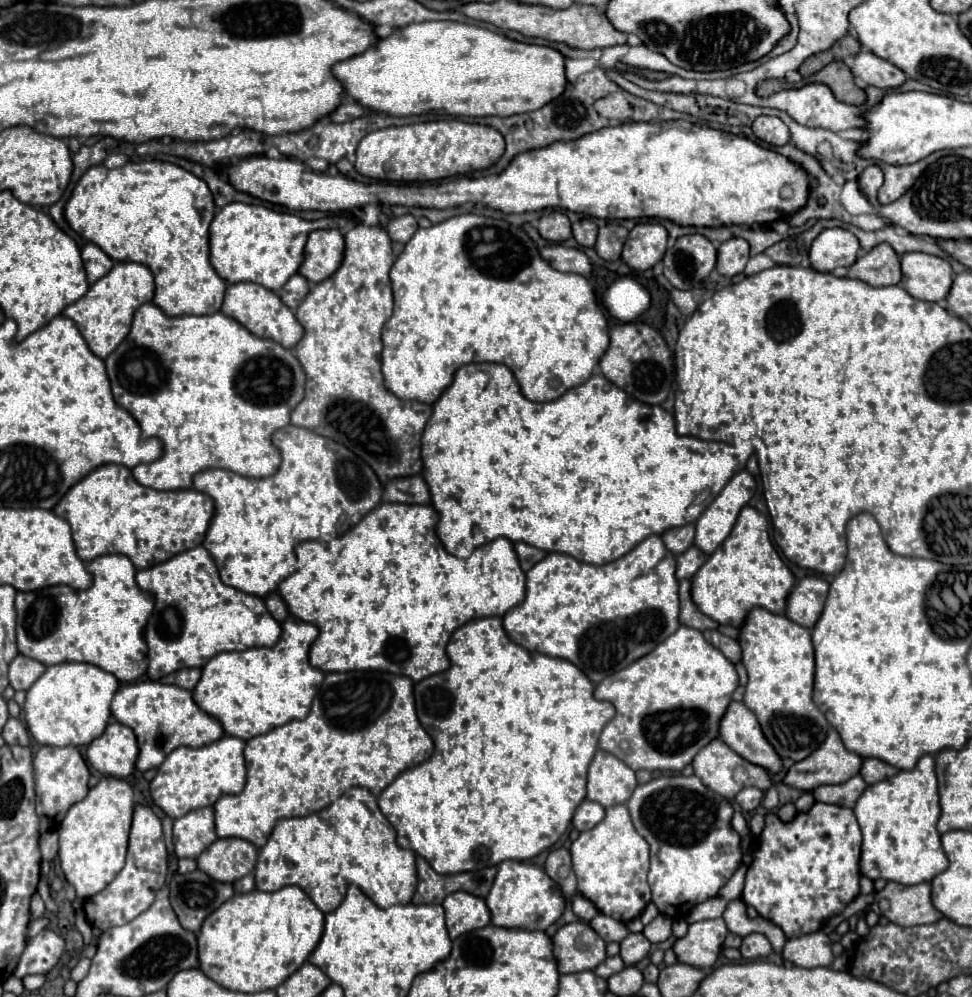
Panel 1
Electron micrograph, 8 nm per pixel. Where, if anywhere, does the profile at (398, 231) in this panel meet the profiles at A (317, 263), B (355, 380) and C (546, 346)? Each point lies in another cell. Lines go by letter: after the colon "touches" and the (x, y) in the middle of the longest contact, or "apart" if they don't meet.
A: apart
B: touches (388, 233)
C: touches (411, 237)

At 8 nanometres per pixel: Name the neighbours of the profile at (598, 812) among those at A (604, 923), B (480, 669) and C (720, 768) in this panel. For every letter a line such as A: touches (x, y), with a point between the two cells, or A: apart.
A: apart
B: touches (574, 812)
C: apart

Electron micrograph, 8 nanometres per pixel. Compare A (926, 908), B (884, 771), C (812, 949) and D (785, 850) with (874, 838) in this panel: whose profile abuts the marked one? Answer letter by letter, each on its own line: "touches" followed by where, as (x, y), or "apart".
A: touches (908, 884)
B: touches (883, 779)
C: apart
D: touches (861, 841)

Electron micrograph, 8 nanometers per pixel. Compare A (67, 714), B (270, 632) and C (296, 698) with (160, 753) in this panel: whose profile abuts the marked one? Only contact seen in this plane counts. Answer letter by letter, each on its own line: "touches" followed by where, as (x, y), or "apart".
A: touches (111, 701)
B: touches (153, 679)
C: touches (208, 712)

